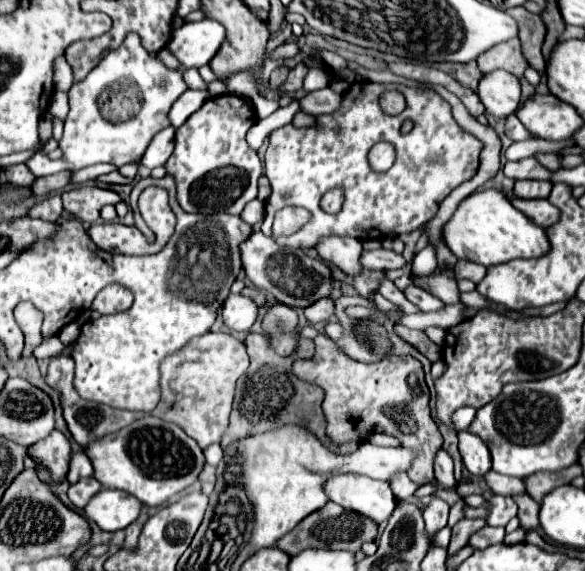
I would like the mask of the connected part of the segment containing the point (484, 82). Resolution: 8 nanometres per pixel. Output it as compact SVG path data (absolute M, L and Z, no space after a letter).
M488 72L482 76L476 94L486 108L486 114L508 116L520 104L520 82L510 72Z

